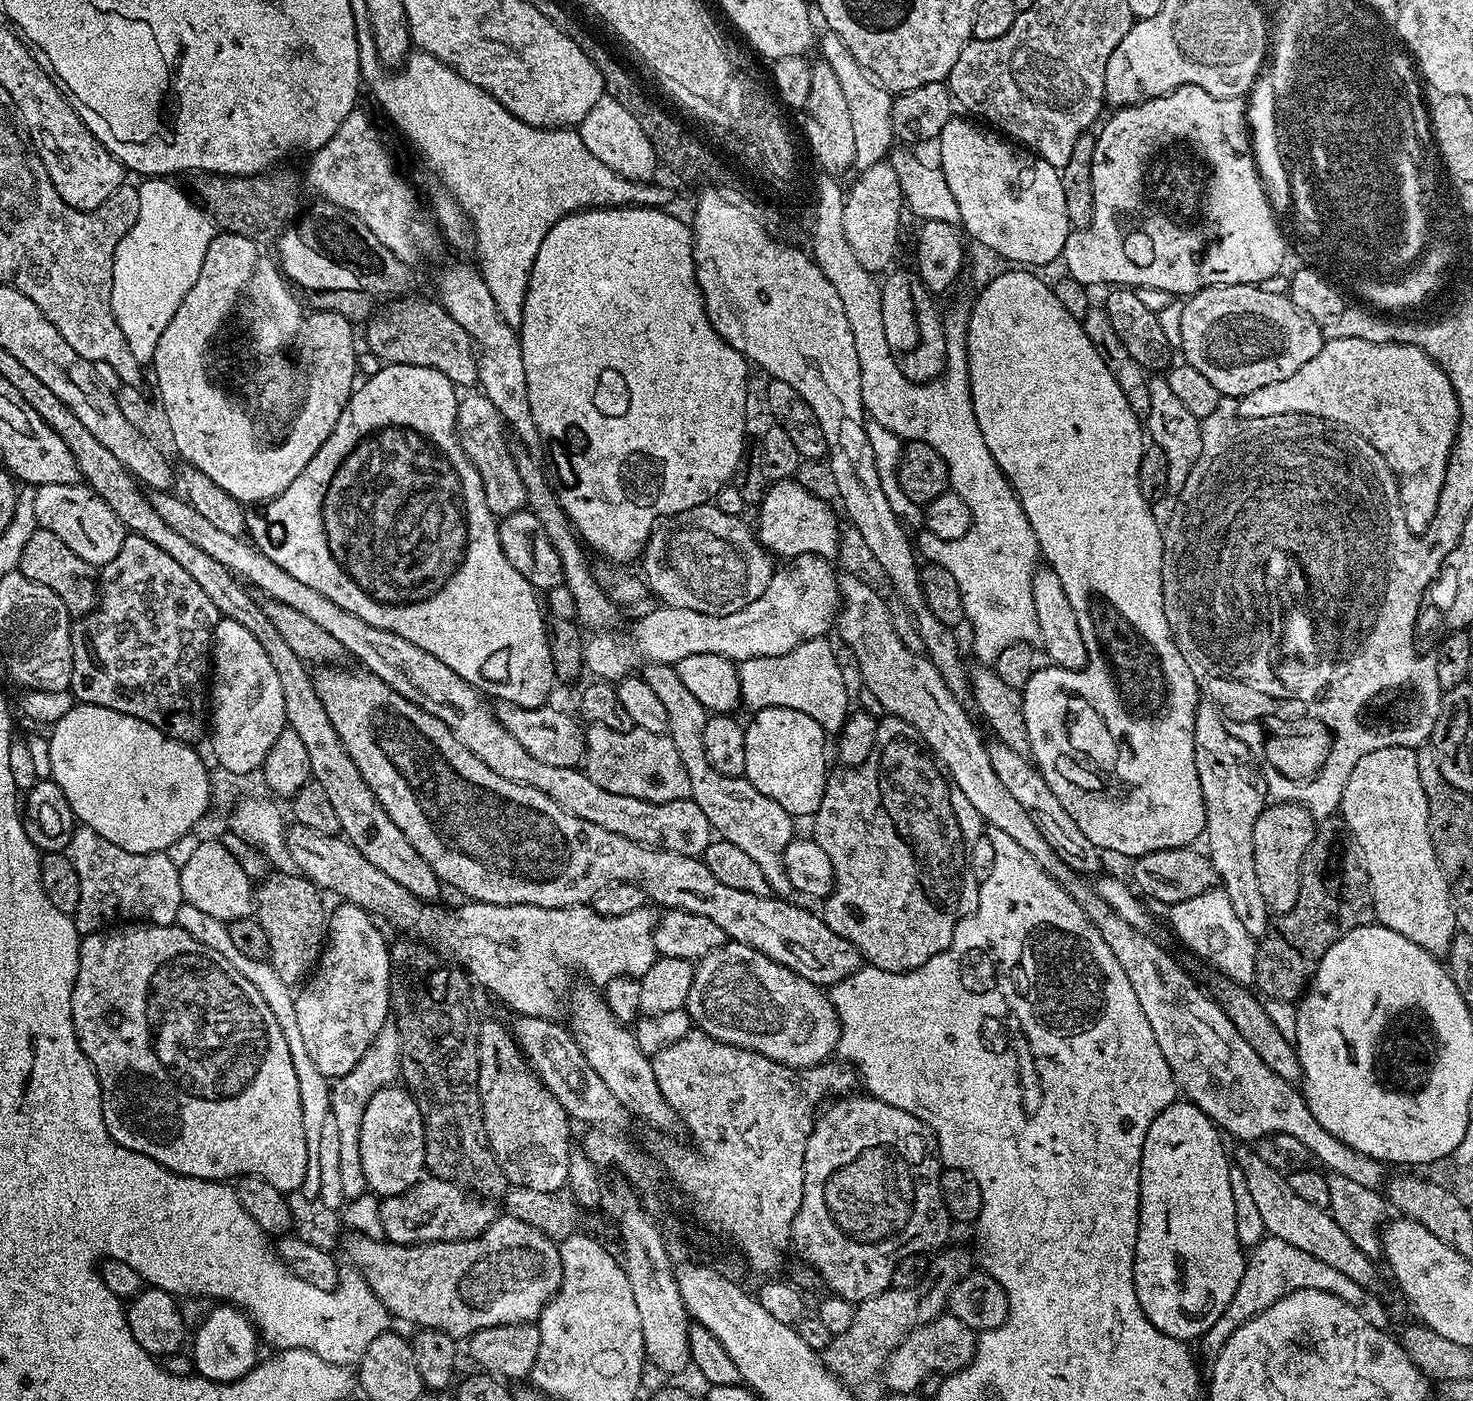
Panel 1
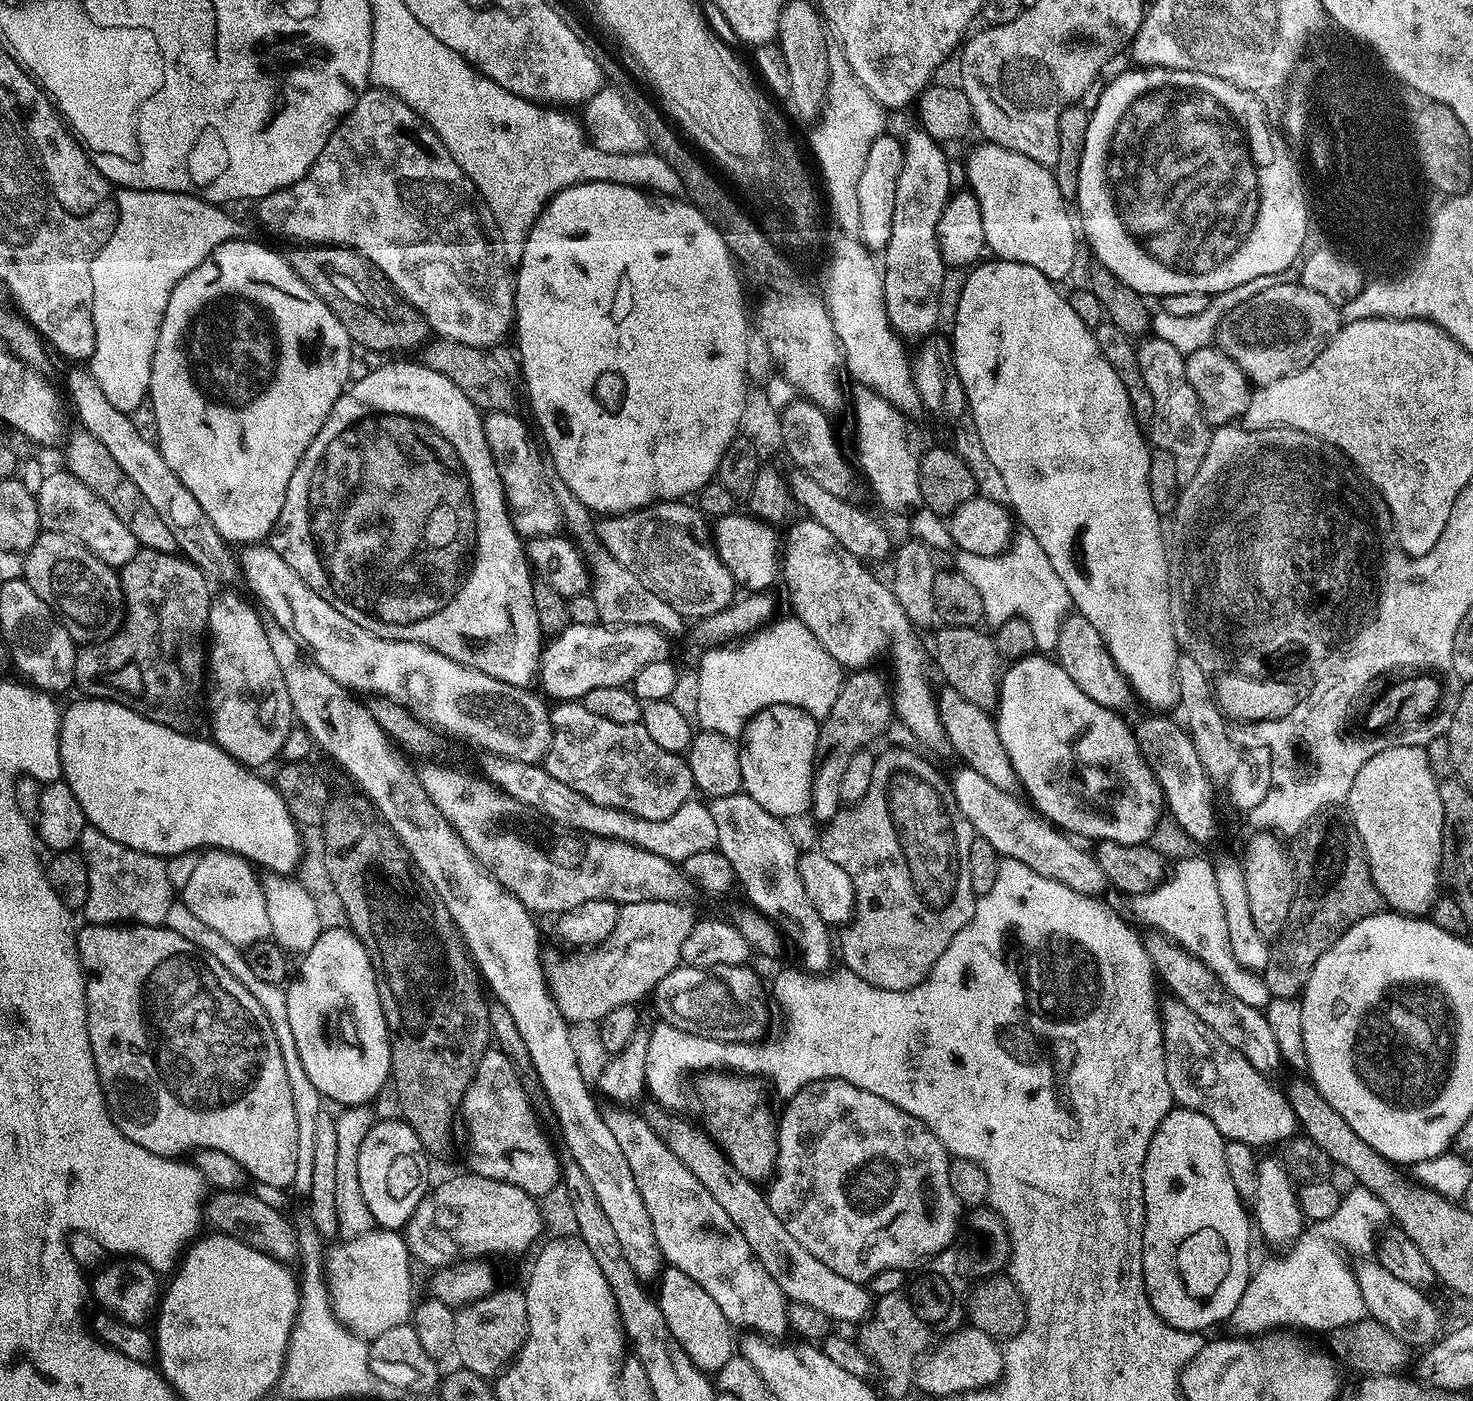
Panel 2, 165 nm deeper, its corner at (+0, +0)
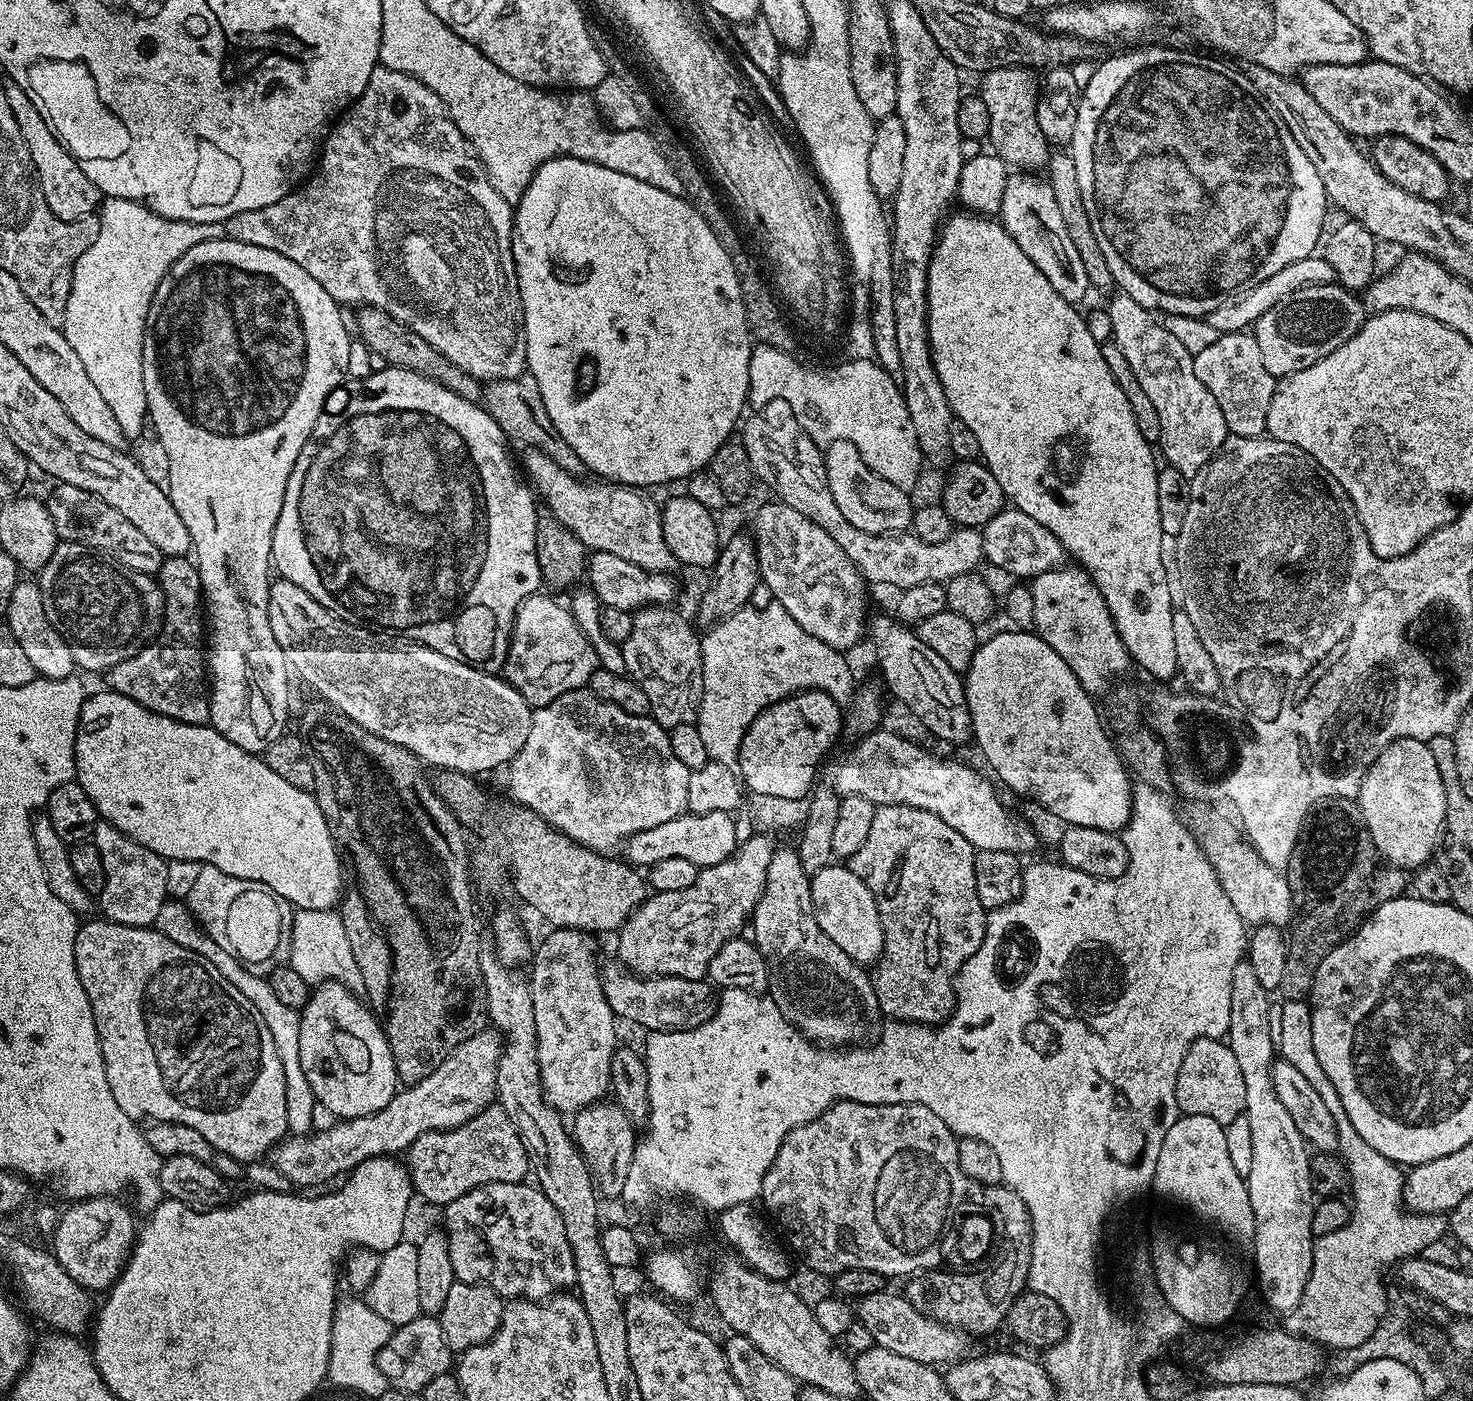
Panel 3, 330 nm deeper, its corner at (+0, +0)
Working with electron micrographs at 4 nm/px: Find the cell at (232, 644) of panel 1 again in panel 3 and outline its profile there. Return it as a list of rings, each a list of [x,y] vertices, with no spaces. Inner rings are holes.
[[[227,238],[211,240],[210,242],[198,242],[198,246],[190,246],[190,250],[186,250],[186,254],[182,254],[182,258],[178,258],[178,262],[174,262],[174,266],[170,266],[170,270],[162,278],[162,282],[154,294],[152,305],[148,311],[150,334],[144,337],[144,385],[146,386],[146,402],[148,403],[148,420],[150,421],[150,428],[156,431],[156,436],[160,439],[160,444],[164,447],[165,454],[168,455],[168,484],[166,483],[166,491],[170,502],[174,502],[174,510],[178,510],[178,515],[182,517],[182,522],[186,522],[186,530],[190,530],[194,563],[196,569],[200,571],[200,581],[204,587],[206,620],[210,625],[210,647],[206,652],[206,668],[210,673],[210,691],[208,694],[210,724],[218,734],[222,734],[222,738],[234,742],[234,746],[238,746],[242,750],[253,754],[262,754],[276,739],[285,735],[284,727],[290,715],[290,709],[288,709],[290,665],[284,657],[282,646],[278,646],[278,642],[274,638],[274,630],[270,630],[270,614],[268,613],[268,585],[270,583],[268,568],[270,572],[270,565],[272,564],[272,535],[274,534],[274,526],[278,522],[278,514],[282,510],[282,502],[286,494],[286,482],[294,470],[294,462],[298,462],[298,454],[302,454],[302,446],[306,446],[306,442],[312,437],[312,431],[318,422],[318,418],[324,415],[324,403],[328,401],[328,396],[334,389],[341,387],[340,372],[344,374],[348,371],[348,359],[350,358],[351,346],[354,340],[353,337],[348,337],[348,328],[344,325],[344,316],[340,312],[343,312],[341,305],[337,304],[334,298],[330,298],[330,294],[326,294],[326,290],[322,290],[322,286],[318,286],[318,282],[314,282],[314,278],[310,278],[310,274],[306,274],[306,270],[302,270],[302,266],[298,266],[298,262],[290,262],[290,258],[286,258],[274,250],[266,250],[262,246],[250,246],[246,242],[238,242],[237,240],[229,240]]]

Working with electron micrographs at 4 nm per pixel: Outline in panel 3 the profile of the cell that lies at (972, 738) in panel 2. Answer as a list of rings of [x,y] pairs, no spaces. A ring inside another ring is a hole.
[[[873,615],[870,620],[870,640],[876,647],[876,658],[882,676],[895,698],[904,703],[928,732],[933,732],[948,744],[964,744],[973,739],[972,719],[964,697],[961,673],[950,670],[942,658],[928,647],[917,633],[897,622],[891,615]]]

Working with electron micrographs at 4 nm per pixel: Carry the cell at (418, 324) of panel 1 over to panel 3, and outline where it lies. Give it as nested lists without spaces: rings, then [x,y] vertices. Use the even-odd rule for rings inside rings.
[[[525,374],[518,378],[509,380],[494,380],[483,385],[484,398],[482,407],[488,411],[498,422],[498,426],[503,430],[505,437],[509,441],[524,444],[525,449],[536,448],[542,454],[546,454],[562,470],[569,472],[571,476],[583,477],[586,469],[582,458],[566,446],[562,434],[554,430],[554,422],[550,422],[550,414],[546,414],[546,402],[542,402],[542,394],[538,390],[538,382],[534,382],[531,374]]]

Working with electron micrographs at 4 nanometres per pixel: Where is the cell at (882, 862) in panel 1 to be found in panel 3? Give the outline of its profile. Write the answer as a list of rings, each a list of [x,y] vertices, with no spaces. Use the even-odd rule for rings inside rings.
[[[882,804],[877,807],[874,814],[866,842],[862,844],[862,848],[857,853],[846,860],[849,870],[858,874],[858,878],[862,878],[862,882],[866,882],[866,890],[870,890],[870,894],[874,894],[874,902],[878,906],[878,914],[882,918],[884,949],[879,960],[871,969],[870,975],[874,994],[878,998],[878,1006],[885,1017],[888,1016],[892,1020],[906,1020],[914,1024],[939,1026],[952,1015],[952,1009],[956,1006],[956,975],[959,974],[966,958],[970,958],[978,950],[978,946],[982,946],[988,925],[986,910],[982,906],[982,902],[978,902],[978,890],[974,886],[976,853],[977,849],[973,848],[970,842],[966,842],[966,838],[962,838],[962,834],[958,834],[958,830],[954,830],[954,826],[946,826],[946,822],[942,822],[942,818],[938,818],[938,814],[930,814],[926,810],[906,804]]]

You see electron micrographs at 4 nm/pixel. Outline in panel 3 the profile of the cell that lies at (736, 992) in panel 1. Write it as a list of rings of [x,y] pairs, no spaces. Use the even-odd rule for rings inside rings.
[[[611,959],[600,964],[600,981],[606,1002],[610,1002],[610,1010],[621,1021],[629,1020],[640,1028],[646,1028],[644,1030],[649,1033],[683,1032],[685,1028],[693,1028],[711,1020],[715,1014],[717,1001],[713,989],[704,980],[677,976],[638,976],[635,972],[629,972],[619,959]]]

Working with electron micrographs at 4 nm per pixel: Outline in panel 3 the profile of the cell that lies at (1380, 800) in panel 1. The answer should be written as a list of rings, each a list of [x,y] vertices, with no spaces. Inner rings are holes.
[[[1402,738],[1386,746],[1362,778],[1358,803],[1374,846],[1389,864],[1415,870],[1433,859],[1444,831],[1446,790],[1425,741]]]

